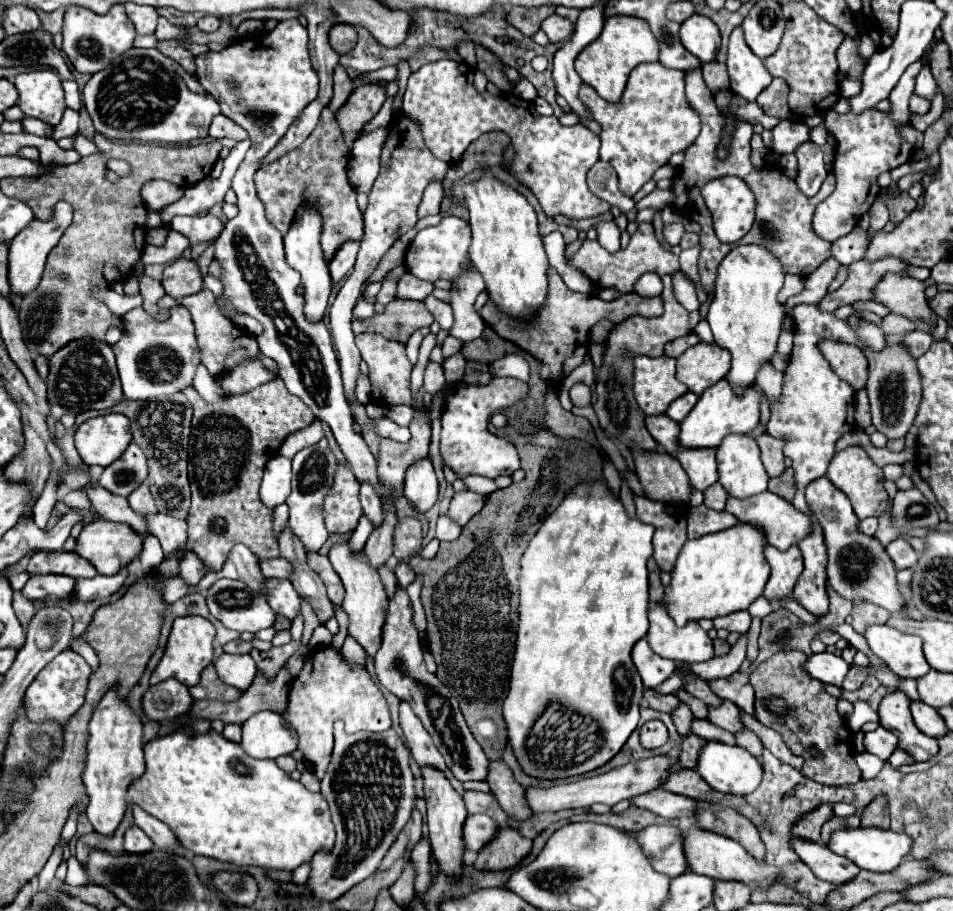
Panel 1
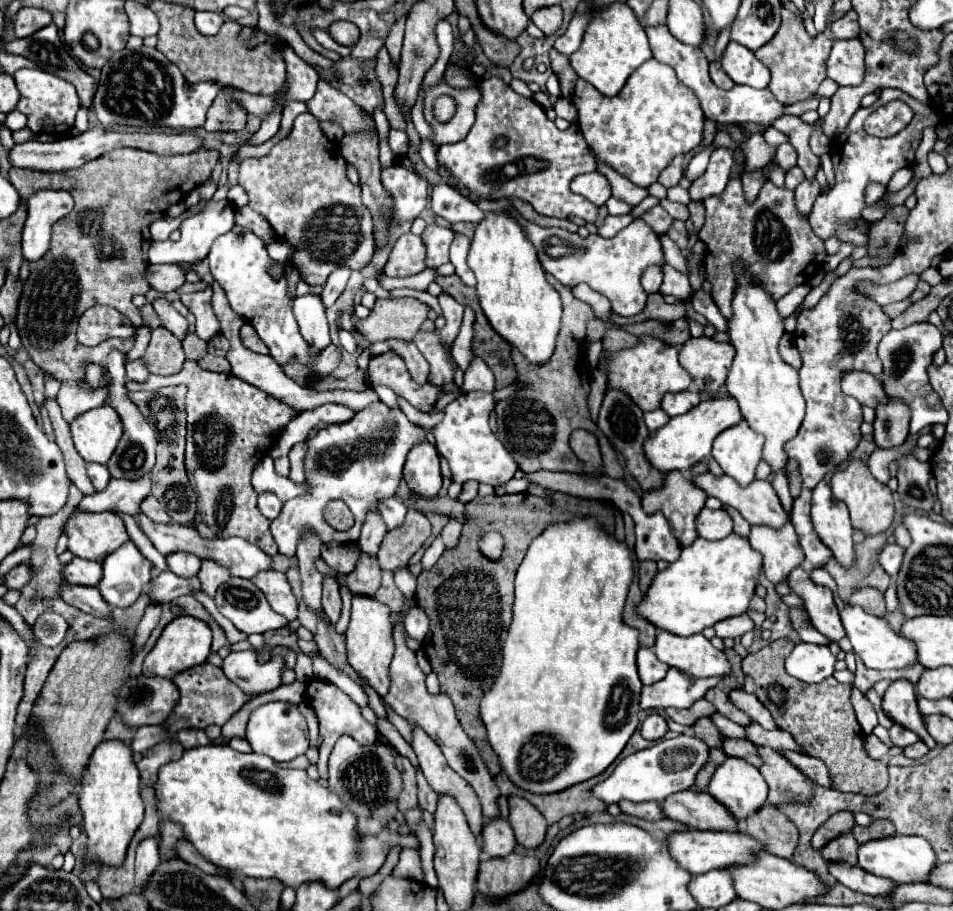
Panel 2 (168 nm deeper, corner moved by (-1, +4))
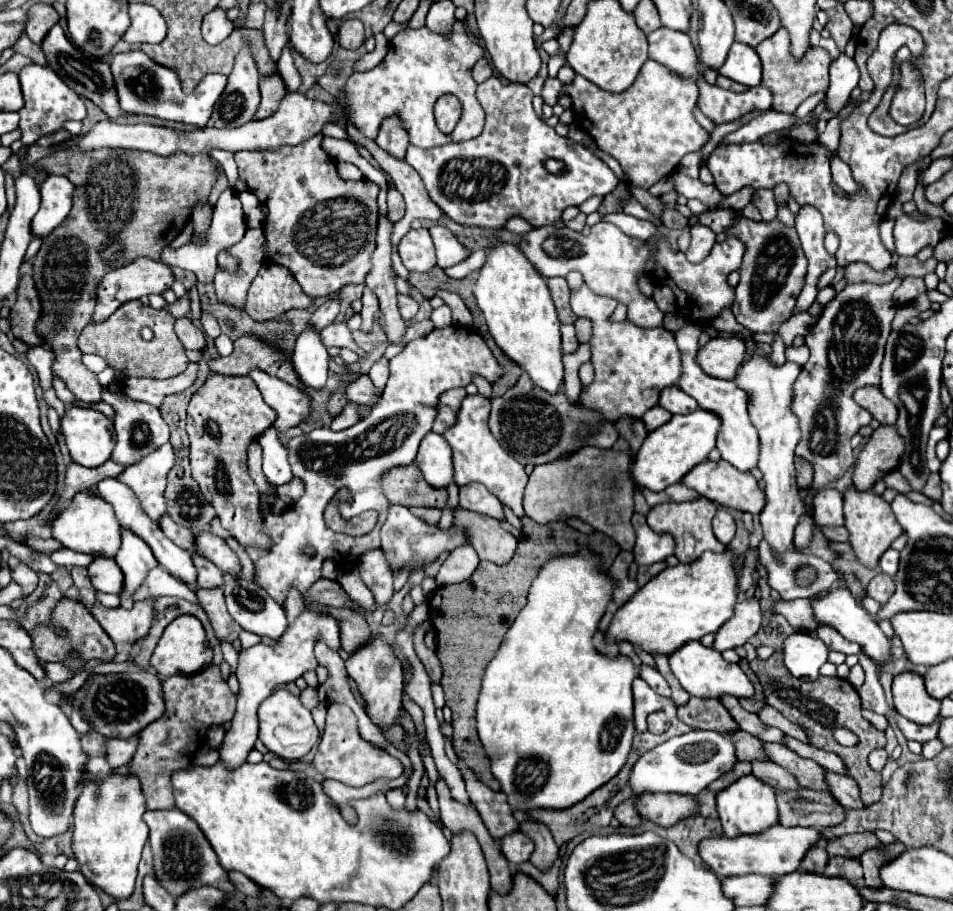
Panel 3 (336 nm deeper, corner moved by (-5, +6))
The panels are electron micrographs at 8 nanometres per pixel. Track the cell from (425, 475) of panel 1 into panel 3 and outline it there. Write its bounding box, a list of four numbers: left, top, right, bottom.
[415,433,453,487]

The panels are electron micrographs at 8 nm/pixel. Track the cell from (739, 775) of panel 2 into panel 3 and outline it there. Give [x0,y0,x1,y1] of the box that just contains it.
[717,773,777,837]

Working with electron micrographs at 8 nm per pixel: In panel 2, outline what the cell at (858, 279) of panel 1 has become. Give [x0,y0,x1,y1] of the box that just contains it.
[865,275,919,305]

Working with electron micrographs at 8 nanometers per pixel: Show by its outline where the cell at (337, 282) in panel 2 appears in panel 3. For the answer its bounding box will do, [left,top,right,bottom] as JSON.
[309,299,339,329]

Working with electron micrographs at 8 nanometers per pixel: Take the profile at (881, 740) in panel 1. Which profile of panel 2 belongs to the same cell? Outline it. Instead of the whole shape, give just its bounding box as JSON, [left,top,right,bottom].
[889,723,919,747]

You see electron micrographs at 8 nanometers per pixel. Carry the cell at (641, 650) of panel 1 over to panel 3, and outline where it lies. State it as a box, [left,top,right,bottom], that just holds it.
[639,663,671,697]

